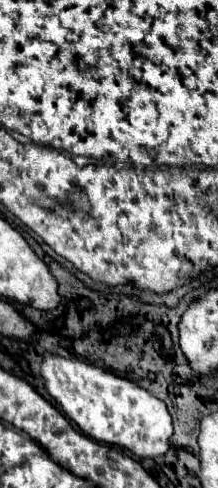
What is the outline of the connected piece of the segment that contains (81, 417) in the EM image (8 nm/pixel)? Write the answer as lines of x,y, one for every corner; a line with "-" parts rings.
53,353
43,355
41,375
45,379
47,393
63,407
65,415
69,419
73,419
79,425
79,429
85,431
89,437
93,437
97,441
103,441
103,443
125,447
137,457
157,457
157,455
166,453
169,448
169,437
173,434
173,423
165,403
161,399
153,397
151,393
147,393
143,387
135,385
133,381
121,379
121,377
117,377
113,373
107,373
101,367
89,365
85,361
65,359
65,357
53,355

